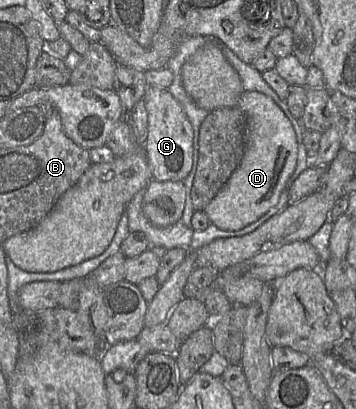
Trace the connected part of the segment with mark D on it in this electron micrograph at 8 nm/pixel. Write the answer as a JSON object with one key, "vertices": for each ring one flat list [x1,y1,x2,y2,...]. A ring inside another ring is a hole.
{"vertices":[[244,91,237,103,246,116,244,154,225,185,203,210,209,221,226,231,236,231,258,220,276,206,297,164,294,128,273,99,258,91]]}

